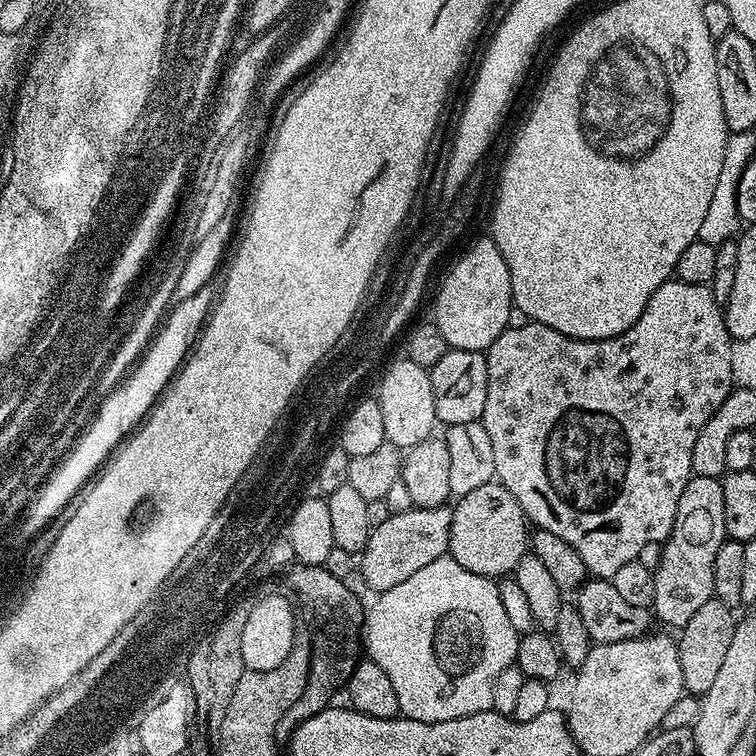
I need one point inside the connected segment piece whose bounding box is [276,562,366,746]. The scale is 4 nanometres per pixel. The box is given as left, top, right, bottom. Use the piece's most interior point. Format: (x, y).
(338, 615)

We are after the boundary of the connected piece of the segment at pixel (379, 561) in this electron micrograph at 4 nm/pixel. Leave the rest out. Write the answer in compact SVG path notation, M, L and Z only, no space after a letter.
M413 506L405 512L391 513L382 526L373 528L363 552L359 553L359 579L364 579L376 594L390 590L390 586L398 586L398 582L406 582L406 578L422 570L422 566L430 566L430 562L448 555L451 521L452 508L448 506Z

